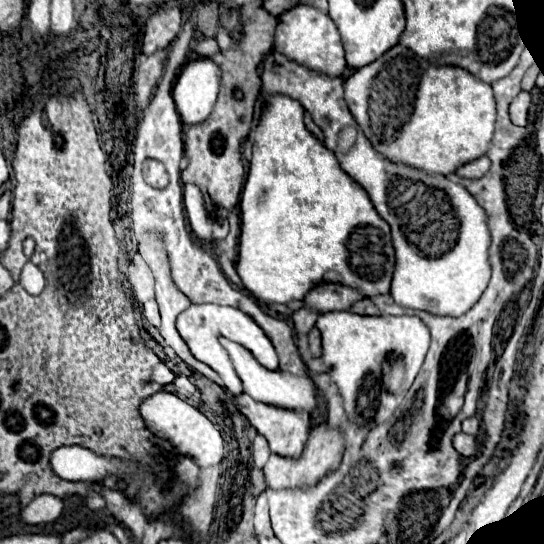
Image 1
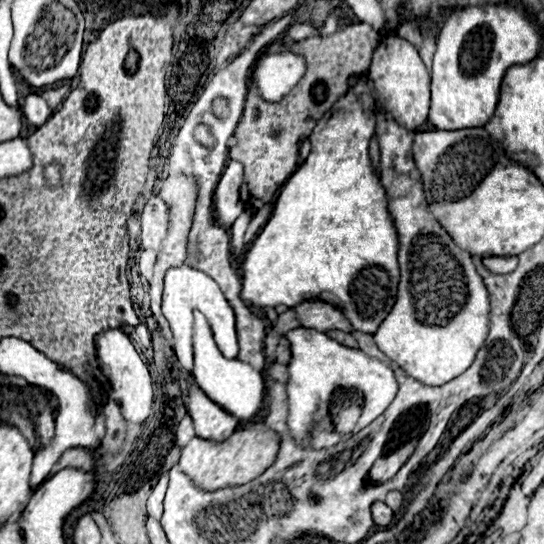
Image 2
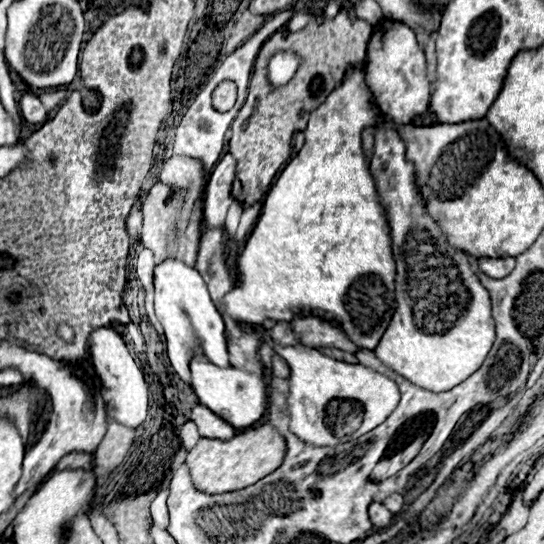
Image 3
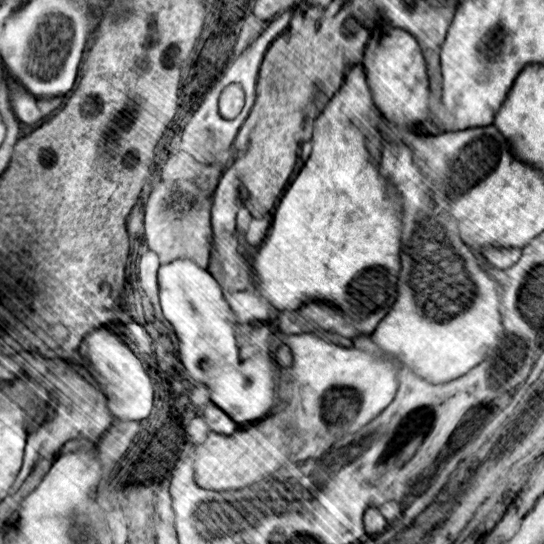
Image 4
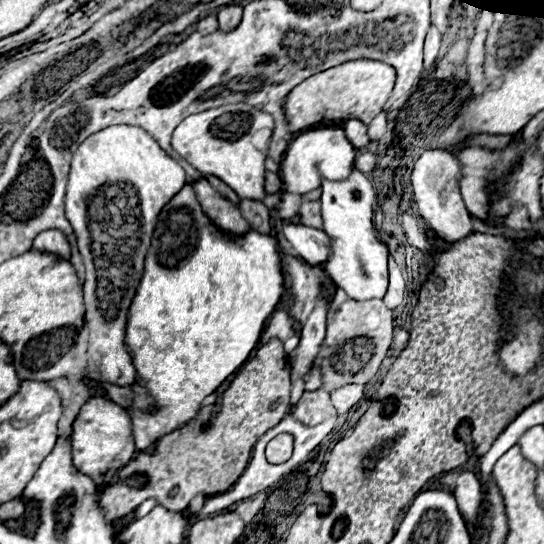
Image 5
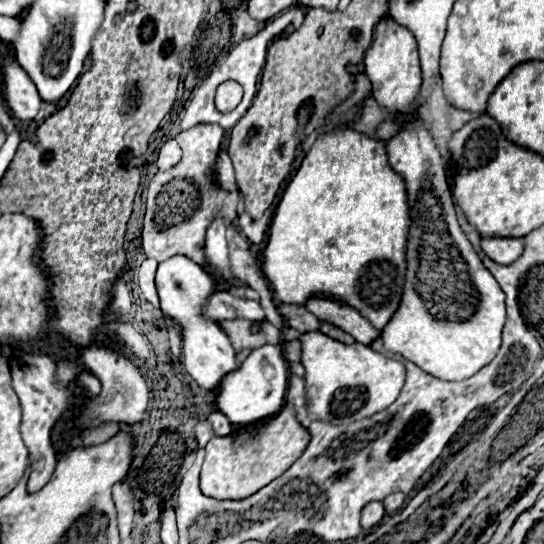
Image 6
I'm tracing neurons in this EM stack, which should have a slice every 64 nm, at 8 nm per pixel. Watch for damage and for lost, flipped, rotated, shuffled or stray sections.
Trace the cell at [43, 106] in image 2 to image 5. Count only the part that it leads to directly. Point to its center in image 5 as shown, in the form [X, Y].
[467, 490]

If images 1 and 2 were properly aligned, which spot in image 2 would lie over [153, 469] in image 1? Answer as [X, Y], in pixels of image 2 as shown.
[86, 398]

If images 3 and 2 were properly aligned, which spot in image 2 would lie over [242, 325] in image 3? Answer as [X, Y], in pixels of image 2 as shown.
[251, 315]

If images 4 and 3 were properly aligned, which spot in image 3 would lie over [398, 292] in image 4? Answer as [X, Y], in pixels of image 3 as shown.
[397, 302]

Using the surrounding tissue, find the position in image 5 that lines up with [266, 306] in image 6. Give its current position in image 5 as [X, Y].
[283, 236]

